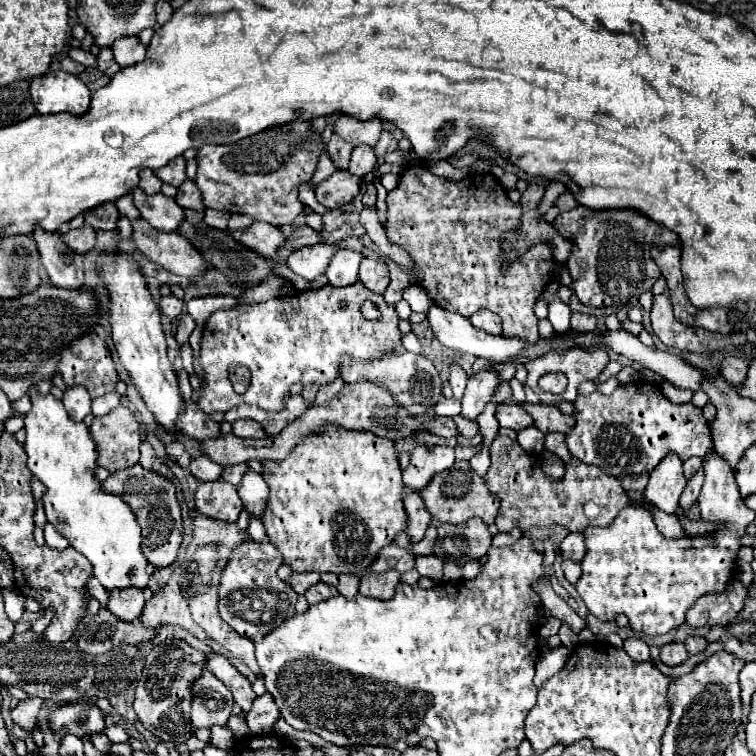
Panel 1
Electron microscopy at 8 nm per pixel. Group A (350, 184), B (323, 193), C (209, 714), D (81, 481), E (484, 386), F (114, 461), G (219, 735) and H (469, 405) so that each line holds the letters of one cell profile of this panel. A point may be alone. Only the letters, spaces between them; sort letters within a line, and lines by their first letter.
A B
C
D
E H
F
G

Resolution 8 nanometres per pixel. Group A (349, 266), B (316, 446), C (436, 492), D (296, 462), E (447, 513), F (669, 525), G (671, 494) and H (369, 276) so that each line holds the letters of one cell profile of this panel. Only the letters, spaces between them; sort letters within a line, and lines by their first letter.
A
B D
C E
F
G
H

